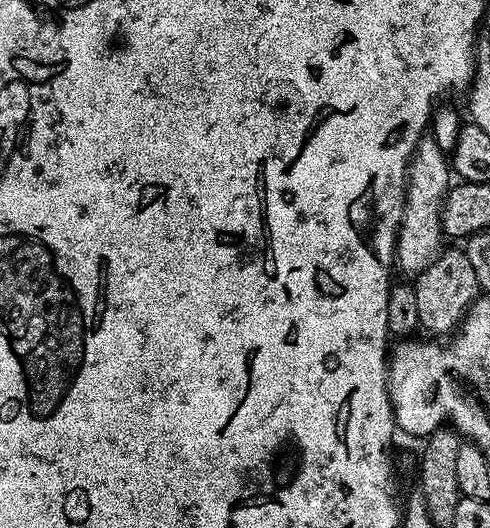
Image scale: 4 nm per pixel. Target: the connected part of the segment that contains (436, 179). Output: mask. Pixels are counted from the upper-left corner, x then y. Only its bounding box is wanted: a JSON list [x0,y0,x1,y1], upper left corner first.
[396,137,452,277]

